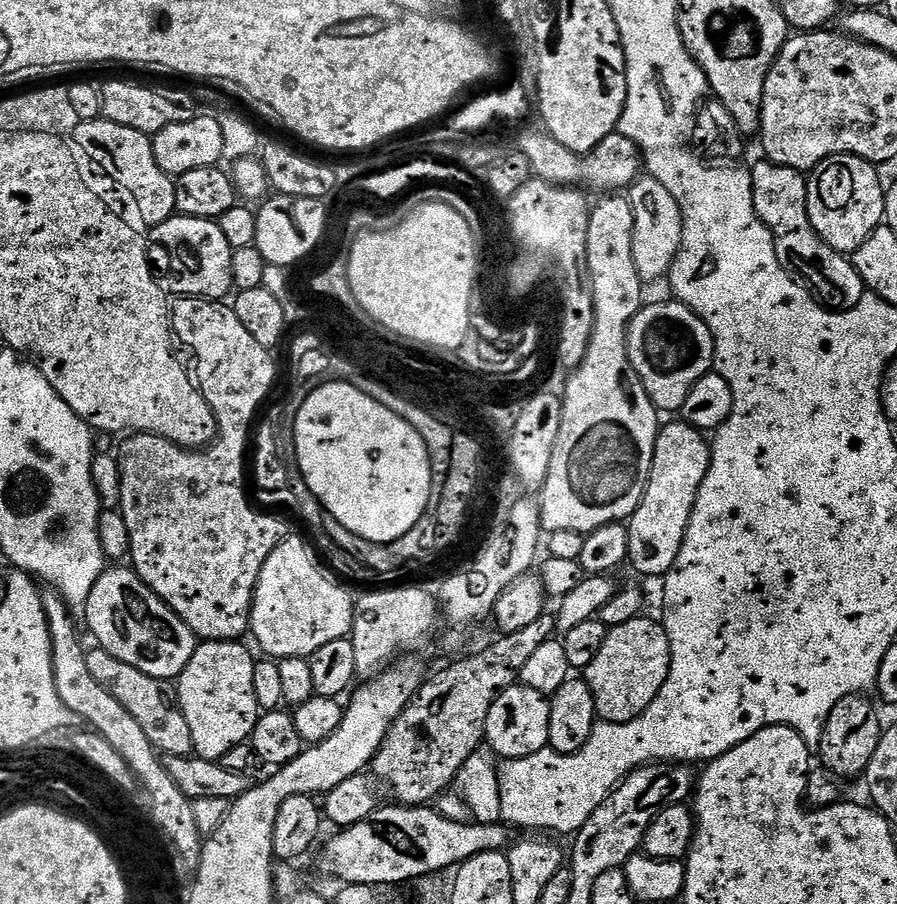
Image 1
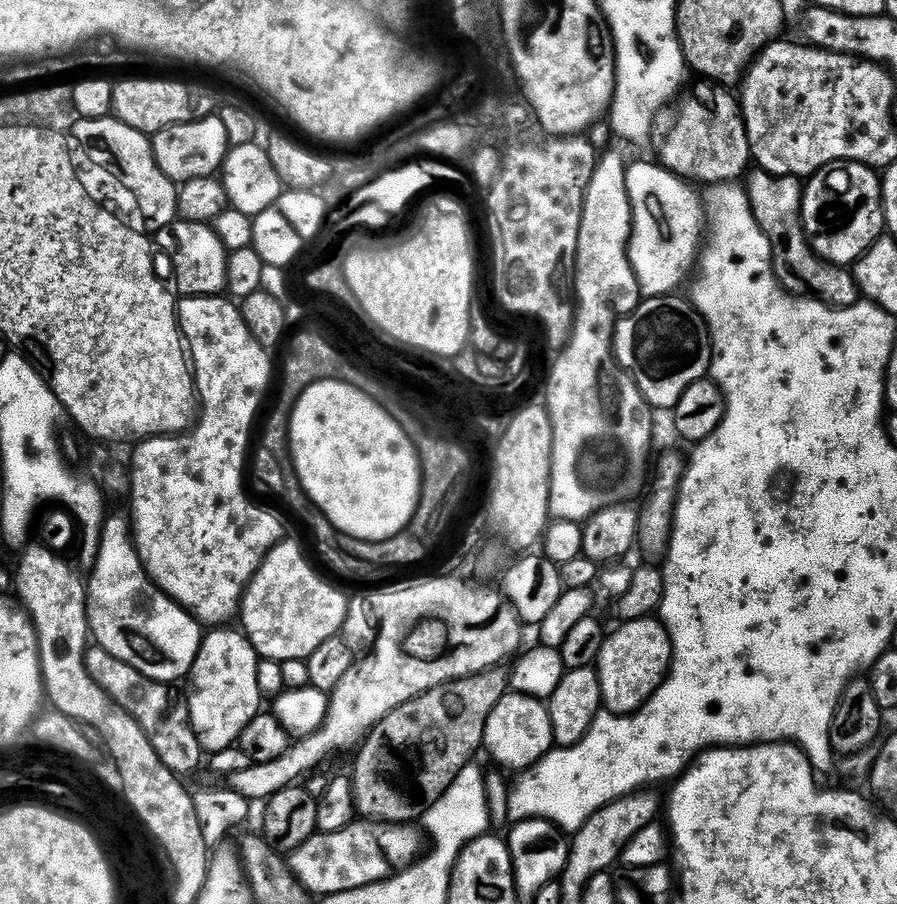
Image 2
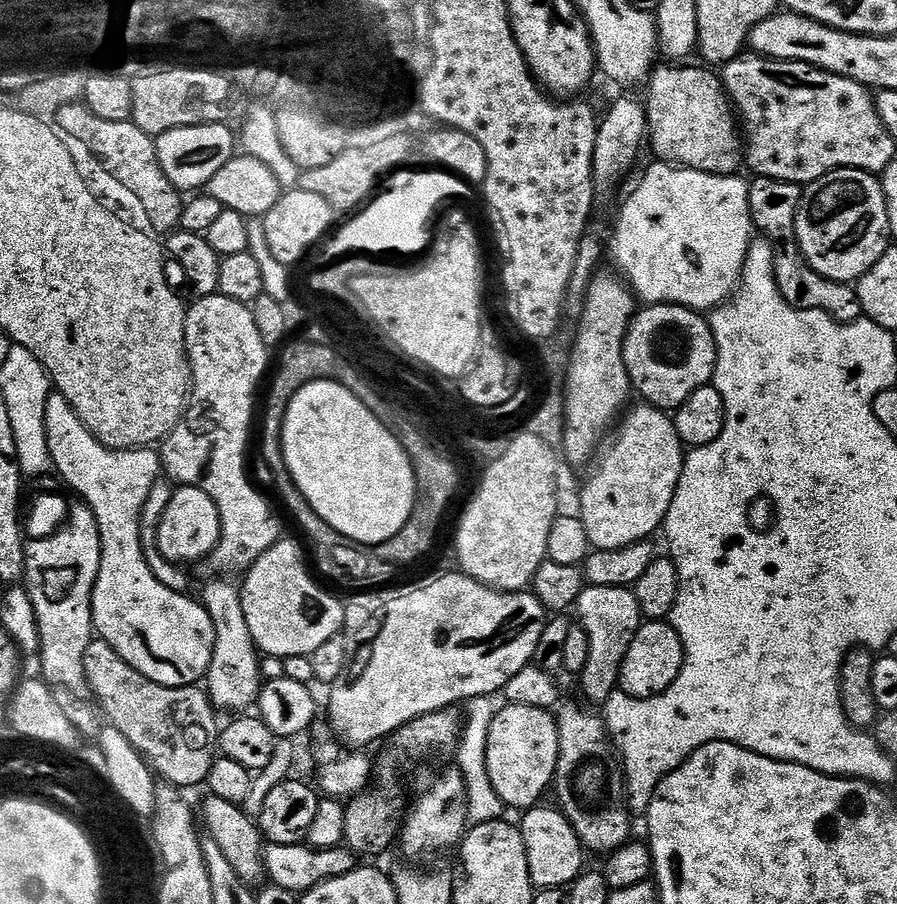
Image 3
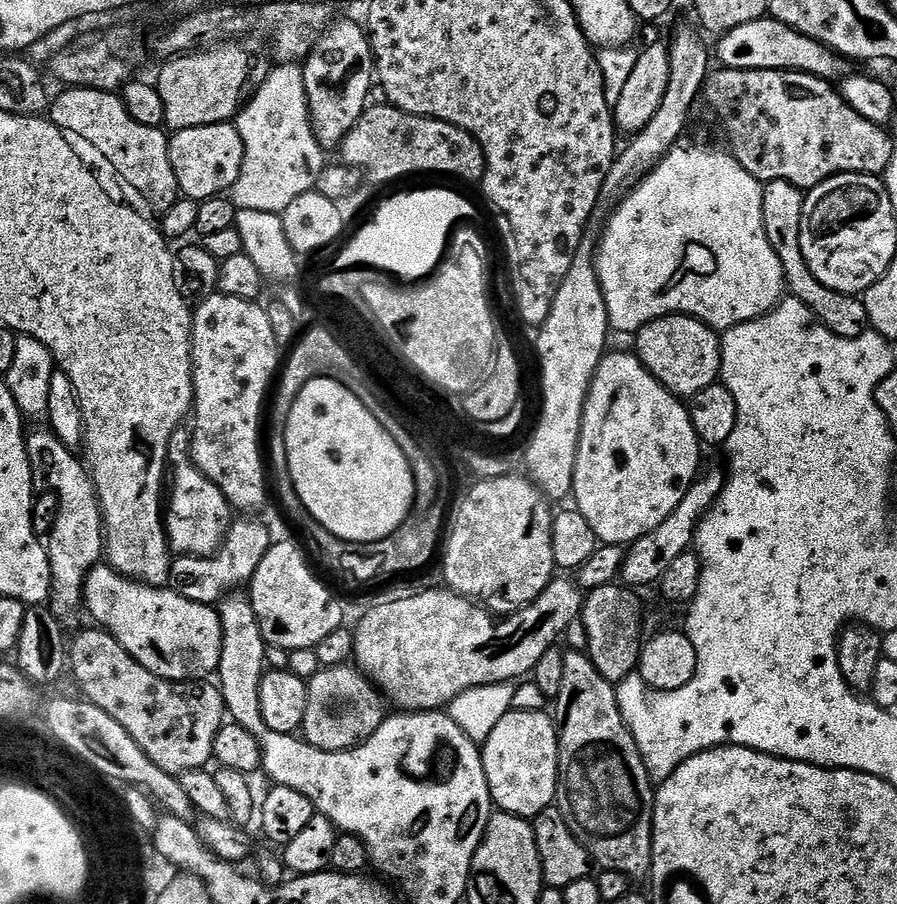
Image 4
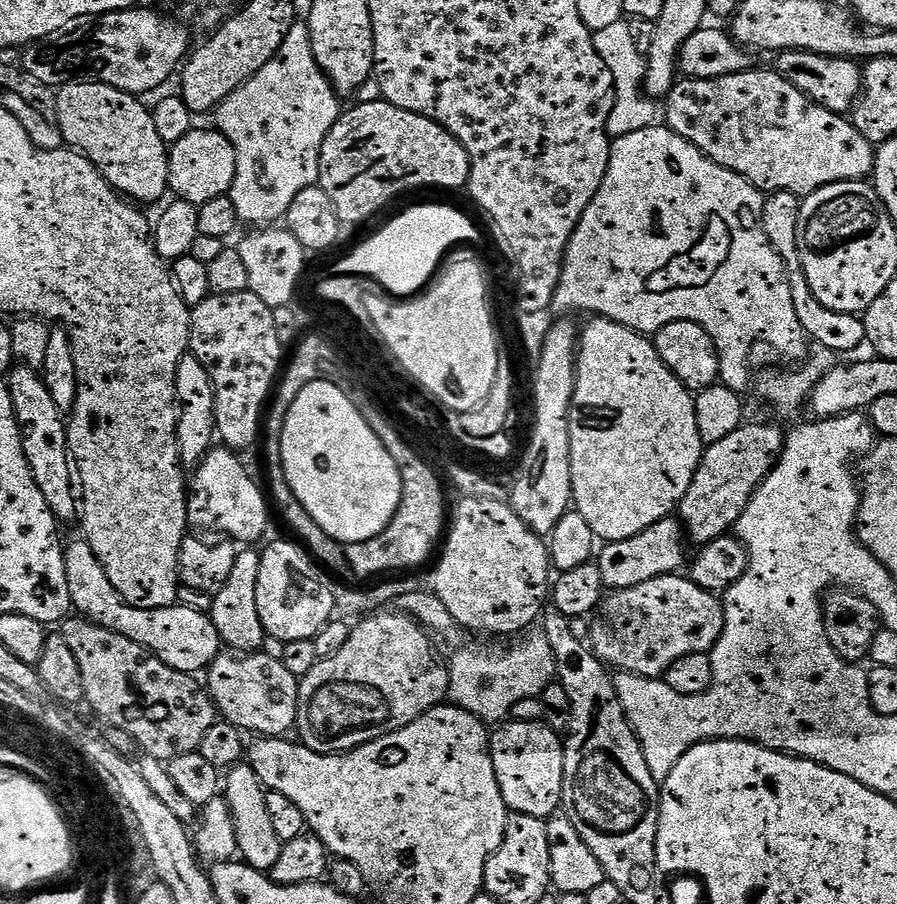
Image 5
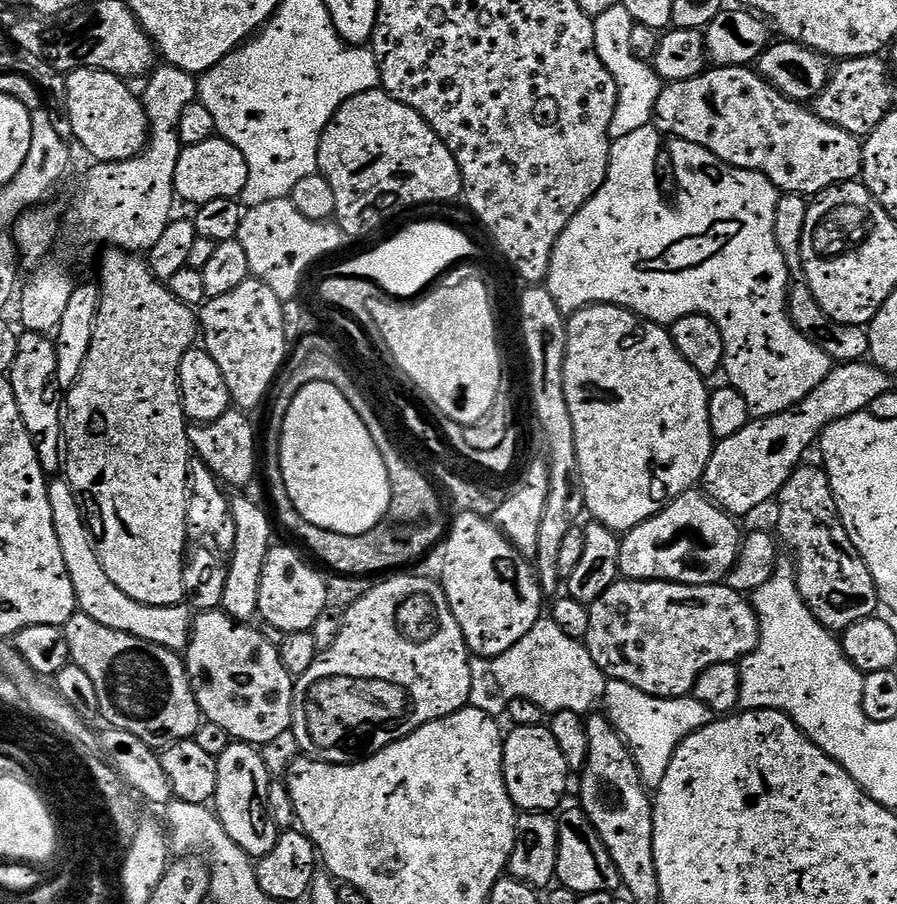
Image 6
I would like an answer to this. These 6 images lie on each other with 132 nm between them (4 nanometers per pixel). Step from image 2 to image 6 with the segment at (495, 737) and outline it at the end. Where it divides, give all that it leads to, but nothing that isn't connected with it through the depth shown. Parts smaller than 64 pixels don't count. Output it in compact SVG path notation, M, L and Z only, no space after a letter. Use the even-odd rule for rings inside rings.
M522 725L511 731L504 738L504 781L510 798L521 813L555 813L564 800L570 769L562 750L558 750L558 742L554 742L551 727Z

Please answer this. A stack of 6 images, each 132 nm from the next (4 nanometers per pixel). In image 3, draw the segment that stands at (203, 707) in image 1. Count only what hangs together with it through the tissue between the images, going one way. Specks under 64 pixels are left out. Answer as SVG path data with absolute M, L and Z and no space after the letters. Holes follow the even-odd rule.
M212 578L216 580L212 580L209 582L208 585L205 586L204 588L204 596L202 595L202 603L205 608L205 610L208 611L210 614L210 618L212 619L212 625L214 626L214 654L212 655L212 661L210 662L210 666L208 667L208 675L206 677L206 691L208 694L209 700L212 702L213 708L217 710L223 710L225 708L226 711L232 712L228 714L240 714L243 713L245 710L251 709L248 708L257 703L260 690L262 687L262 679L261 679L261 674L260 674L260 659L261 657L258 655L258 649L252 640L252 635L250 634L250 626L246 626L246 614L242 614L242 598L240 597L240 589L237 587L237 585L234 583L233 585L231 584L230 581L231 579L228 578Z

